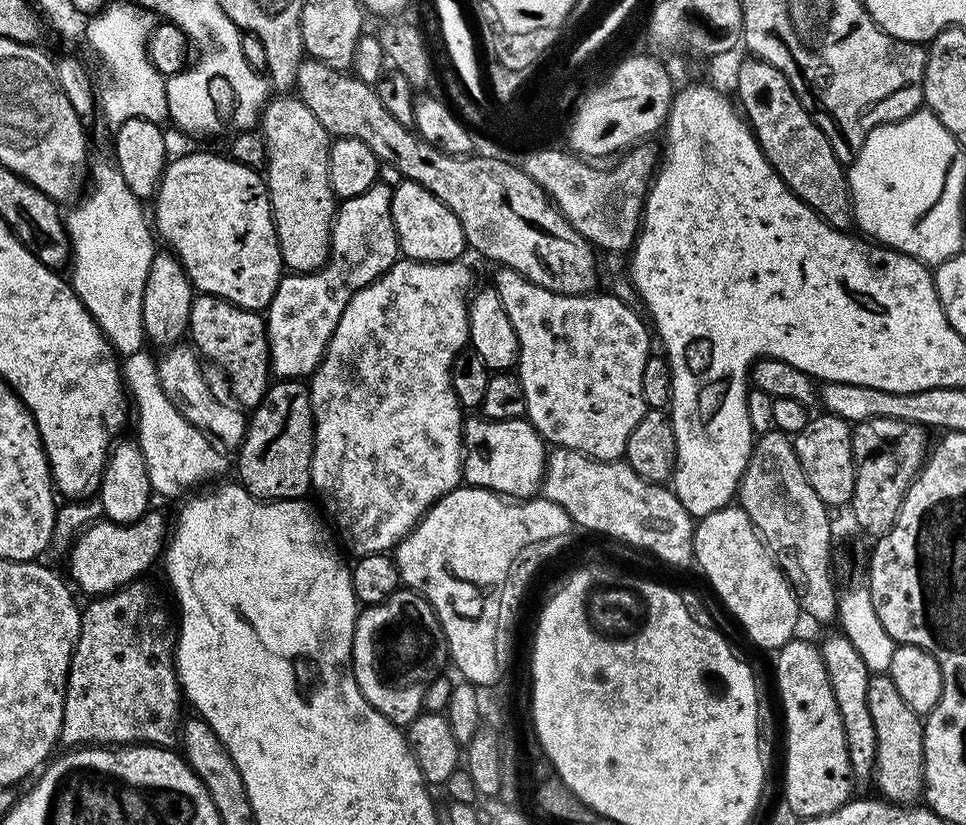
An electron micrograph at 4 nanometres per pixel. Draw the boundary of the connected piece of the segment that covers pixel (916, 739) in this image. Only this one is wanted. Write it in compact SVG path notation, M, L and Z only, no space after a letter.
M886 674L869 677L867 705L874 723L876 740L876 766L874 784L892 803L907 805L921 795L924 787L924 746L921 740L922 724L898 694L892 678Z

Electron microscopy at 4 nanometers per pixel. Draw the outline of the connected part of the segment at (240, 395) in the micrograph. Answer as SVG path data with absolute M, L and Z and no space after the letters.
M197 295L192 302L190 310L190 322L188 323L191 343L197 353L205 361L213 360L222 371L228 375L232 383L232 392L236 395L235 403L244 410L255 410L262 402L262 398L268 393L270 383L268 332L265 324L265 317L259 311L251 308L239 308L228 300L217 296Z

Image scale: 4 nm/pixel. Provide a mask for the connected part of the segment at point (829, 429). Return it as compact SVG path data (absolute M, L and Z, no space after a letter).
M831 414L813 415L808 421L808 425L802 431L795 433L796 452L794 458L801 464L801 470L810 486L814 488L814 493L827 506L834 504L847 505L854 494L854 478L856 477L856 467L852 457L852 430L853 425Z

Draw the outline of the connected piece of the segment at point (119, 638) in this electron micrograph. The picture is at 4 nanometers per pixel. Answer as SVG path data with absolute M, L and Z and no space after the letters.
M133 582L119 592L112 592L109 596L97 596L91 601L87 609L83 609L80 617L80 638L76 649L72 652L72 666L68 671L68 689L64 699L64 721L60 727L59 743L64 746L127 746L129 744L150 744L153 746L175 745L176 731L181 731L180 704L182 705L182 689L180 678L176 674L176 658L174 655L174 640L168 637L168 624L164 621L164 612L148 597L143 583Z

